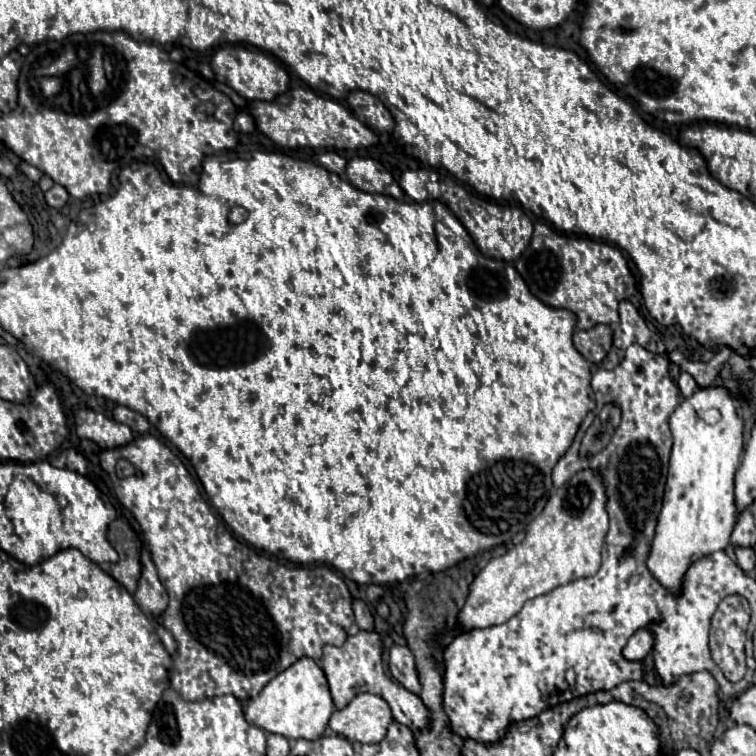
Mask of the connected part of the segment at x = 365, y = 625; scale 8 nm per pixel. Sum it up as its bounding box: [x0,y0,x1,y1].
[353,599,373,629]

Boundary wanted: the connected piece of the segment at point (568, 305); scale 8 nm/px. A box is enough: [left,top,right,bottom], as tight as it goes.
[515,223,635,329]

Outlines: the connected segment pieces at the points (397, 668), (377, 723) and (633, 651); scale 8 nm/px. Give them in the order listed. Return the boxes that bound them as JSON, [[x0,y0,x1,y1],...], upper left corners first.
[[389,645,421,695],[329,693,393,743],[623,629,653,661]]

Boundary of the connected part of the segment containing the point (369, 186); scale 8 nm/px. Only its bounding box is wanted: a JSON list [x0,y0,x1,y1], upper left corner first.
[345,157,403,199]

